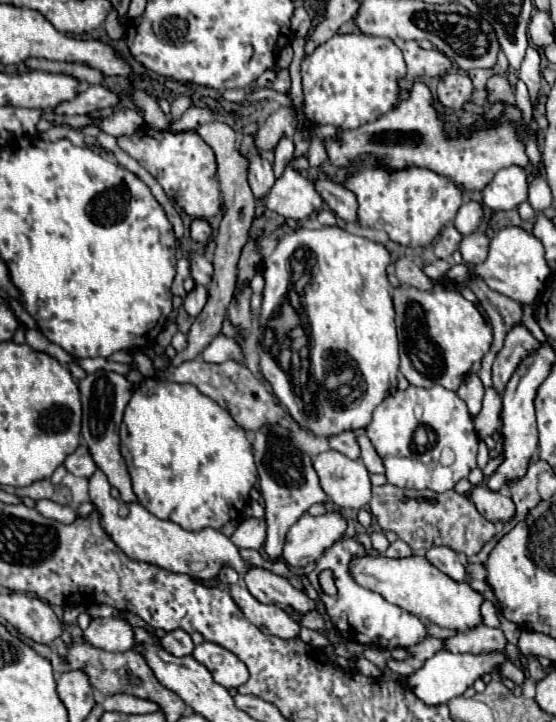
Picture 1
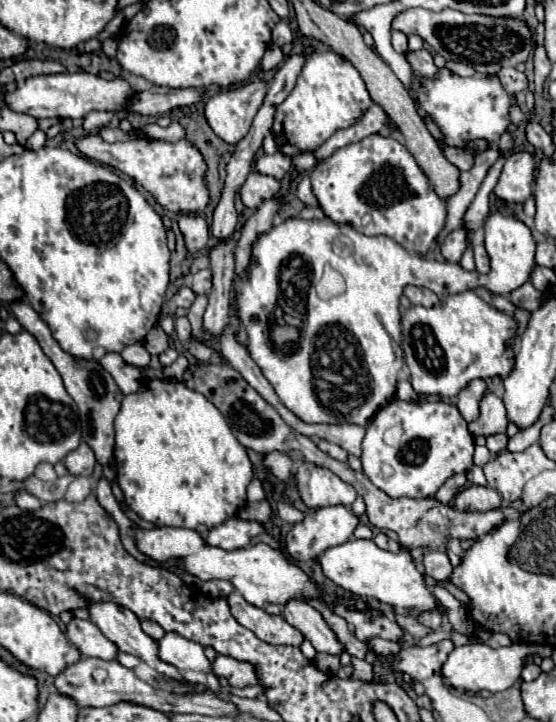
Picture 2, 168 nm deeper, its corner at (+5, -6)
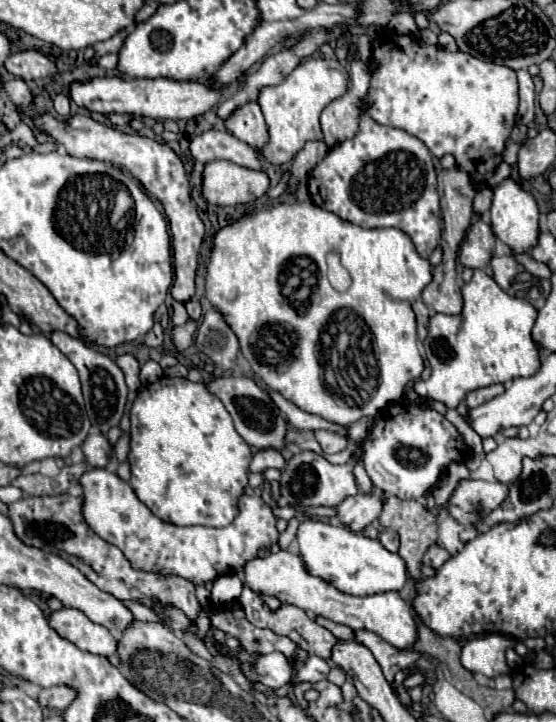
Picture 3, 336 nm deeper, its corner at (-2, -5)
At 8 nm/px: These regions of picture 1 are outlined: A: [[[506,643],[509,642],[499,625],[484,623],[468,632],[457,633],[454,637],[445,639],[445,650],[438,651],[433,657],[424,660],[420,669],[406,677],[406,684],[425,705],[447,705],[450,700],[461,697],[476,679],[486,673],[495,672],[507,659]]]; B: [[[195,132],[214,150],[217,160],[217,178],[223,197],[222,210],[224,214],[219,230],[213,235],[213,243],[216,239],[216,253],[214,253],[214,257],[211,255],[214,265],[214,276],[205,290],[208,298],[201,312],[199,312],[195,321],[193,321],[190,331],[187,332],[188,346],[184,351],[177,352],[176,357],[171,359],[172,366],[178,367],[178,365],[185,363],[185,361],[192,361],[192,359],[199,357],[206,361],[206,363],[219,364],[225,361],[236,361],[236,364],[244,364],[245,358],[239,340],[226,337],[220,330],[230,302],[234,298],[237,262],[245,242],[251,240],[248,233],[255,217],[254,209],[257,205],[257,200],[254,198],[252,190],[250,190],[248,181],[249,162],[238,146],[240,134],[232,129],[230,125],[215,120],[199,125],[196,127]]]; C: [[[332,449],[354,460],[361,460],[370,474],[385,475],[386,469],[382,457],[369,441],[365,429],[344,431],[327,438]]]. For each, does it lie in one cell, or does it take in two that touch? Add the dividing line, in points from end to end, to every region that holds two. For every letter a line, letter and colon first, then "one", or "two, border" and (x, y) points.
A: two, border (445, 650), (469, 652), (472, 654), (486, 654), (490, 652), (501, 652), (504, 654)
B: two, border (220, 331), (201, 351), (200, 356)
C: two, border (355, 430), (355, 436), (360, 447), (360, 459)

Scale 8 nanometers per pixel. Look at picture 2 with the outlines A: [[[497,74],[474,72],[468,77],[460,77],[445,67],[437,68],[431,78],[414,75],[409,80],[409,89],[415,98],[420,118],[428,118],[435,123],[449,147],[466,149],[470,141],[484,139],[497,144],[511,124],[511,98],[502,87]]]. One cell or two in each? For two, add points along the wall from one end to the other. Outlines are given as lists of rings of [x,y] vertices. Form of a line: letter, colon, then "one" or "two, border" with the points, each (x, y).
A: one

